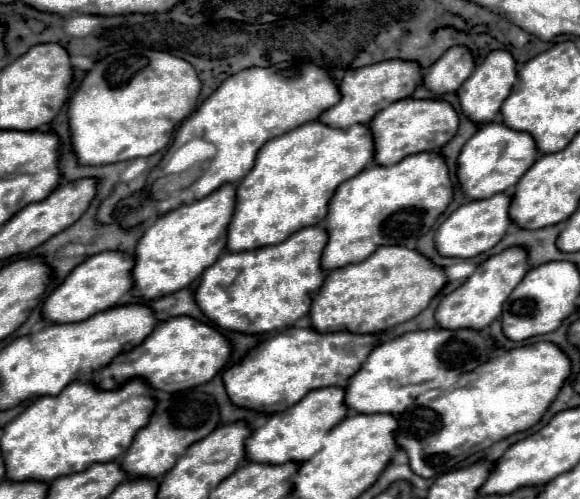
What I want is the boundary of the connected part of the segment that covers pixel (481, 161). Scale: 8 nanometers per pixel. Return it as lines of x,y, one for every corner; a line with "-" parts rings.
502,123
480,125
458,155
458,183
470,199
488,199
496,193
510,191
516,181
520,181
520,177
528,171
528,165
536,161
536,155
536,143
528,133
508,129

